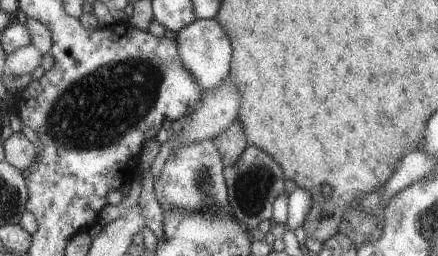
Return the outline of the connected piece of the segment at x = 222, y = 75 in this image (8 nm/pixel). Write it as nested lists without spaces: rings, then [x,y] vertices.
[[[198,17],[196,22],[184,27],[174,35],[174,38],[184,67],[199,80],[206,92],[212,91],[212,87],[220,87],[220,83],[224,83],[224,79],[228,79],[228,75],[231,75],[232,45],[222,25],[215,18]]]

